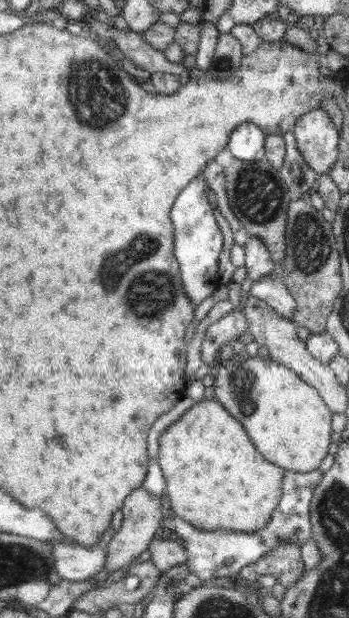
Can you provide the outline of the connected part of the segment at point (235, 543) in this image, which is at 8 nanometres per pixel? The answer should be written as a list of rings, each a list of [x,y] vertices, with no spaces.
[[[316,469],[312,472],[284,471],[282,481],[282,494],[278,506],[274,509],[268,524],[254,533],[242,533],[219,529],[206,532],[194,528],[179,516],[162,518],[160,534],[176,533],[182,538],[181,543],[187,550],[186,563],[189,572],[195,574],[204,583],[213,583],[215,579],[234,577],[241,568],[260,560],[265,554],[277,547],[280,541],[291,543],[294,541],[302,546],[312,538],[312,525],[310,524],[310,501],[313,490],[323,477],[323,472]]]

